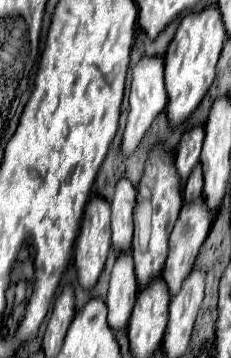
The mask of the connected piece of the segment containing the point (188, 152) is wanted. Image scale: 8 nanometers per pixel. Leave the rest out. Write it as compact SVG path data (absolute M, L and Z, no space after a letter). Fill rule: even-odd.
M196 125L190 131L186 131L182 135L180 143L178 143L178 149L176 149L176 171L178 171L182 183L186 181L186 177L190 175L190 171L198 163L202 141L204 141L204 127Z

